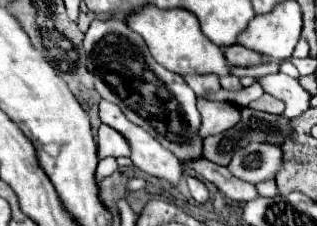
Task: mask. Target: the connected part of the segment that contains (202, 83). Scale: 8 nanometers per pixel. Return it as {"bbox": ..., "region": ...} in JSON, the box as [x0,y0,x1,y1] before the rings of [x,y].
{"bbox":[185,74,221,98],"region":[[[215,74],[207,76],[185,76],[185,82],[191,86],[191,90],[197,94],[197,98],[205,98],[209,92],[221,90],[219,78]]]}

